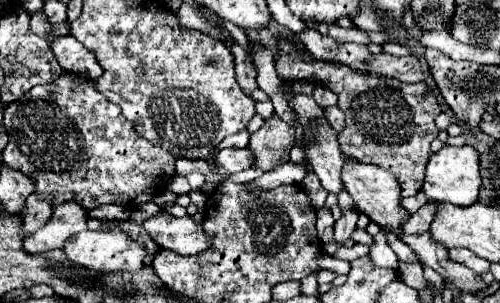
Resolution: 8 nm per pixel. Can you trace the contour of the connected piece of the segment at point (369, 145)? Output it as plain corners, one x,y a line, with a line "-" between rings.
280,42
280,52
276,54
276,72
282,80
302,80
304,78
304,80
314,80
314,82
328,82
328,88
338,96
338,108
346,116
346,120
344,120
346,126
338,134
340,148
358,160
364,160
364,162
390,170
400,182
402,196
414,196
422,188
424,170
432,156
430,142
438,136
434,118
442,112
438,106
438,100
434,98
434,94
428,90
428,86
424,82
406,84
396,78
384,78
378,74
360,74
360,72
350,70
348,66
332,66
332,64
324,64
320,60
308,62
286,42

